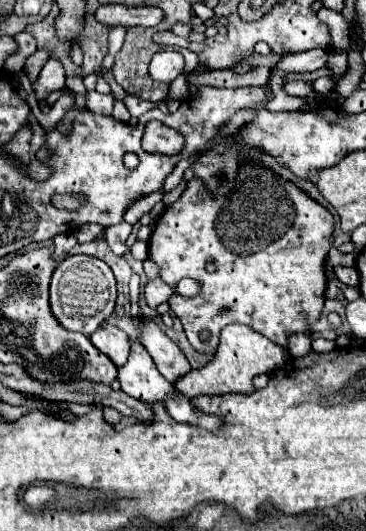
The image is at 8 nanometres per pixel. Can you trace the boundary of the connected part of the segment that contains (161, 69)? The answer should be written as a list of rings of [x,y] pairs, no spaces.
[[[173,49],[159,51],[149,65],[149,75],[155,81],[171,83],[181,71],[183,71],[183,55],[179,51],[173,51]]]

